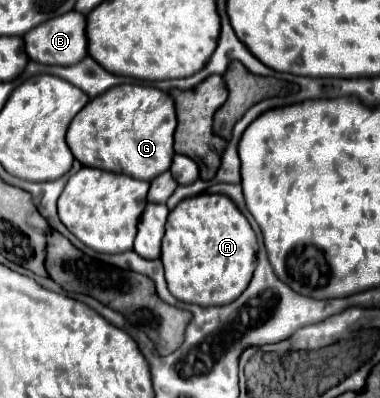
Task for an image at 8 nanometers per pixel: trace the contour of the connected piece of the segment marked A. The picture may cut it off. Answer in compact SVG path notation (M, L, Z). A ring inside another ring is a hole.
M202 193L180 201L168 215L162 263L170 293L186 303L228 305L248 287L256 263L256 235L248 219L226 195Z

